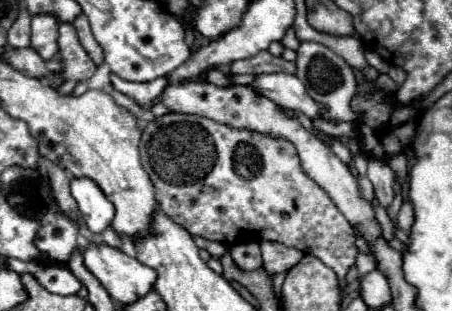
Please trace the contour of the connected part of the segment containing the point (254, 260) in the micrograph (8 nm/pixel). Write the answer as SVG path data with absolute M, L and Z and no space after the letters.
M241 242L241 244L235 244L229 252L231 252L235 264L241 270L261 268L261 250L257 242Z

